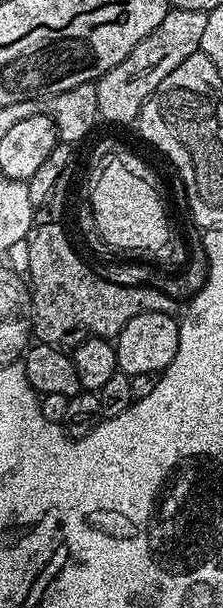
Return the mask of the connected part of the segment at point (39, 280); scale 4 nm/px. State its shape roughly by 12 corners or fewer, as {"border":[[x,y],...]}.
{"border":[[63,223],[27,234],[33,335],[114,340],[141,313],[152,287],[105,281]]}

